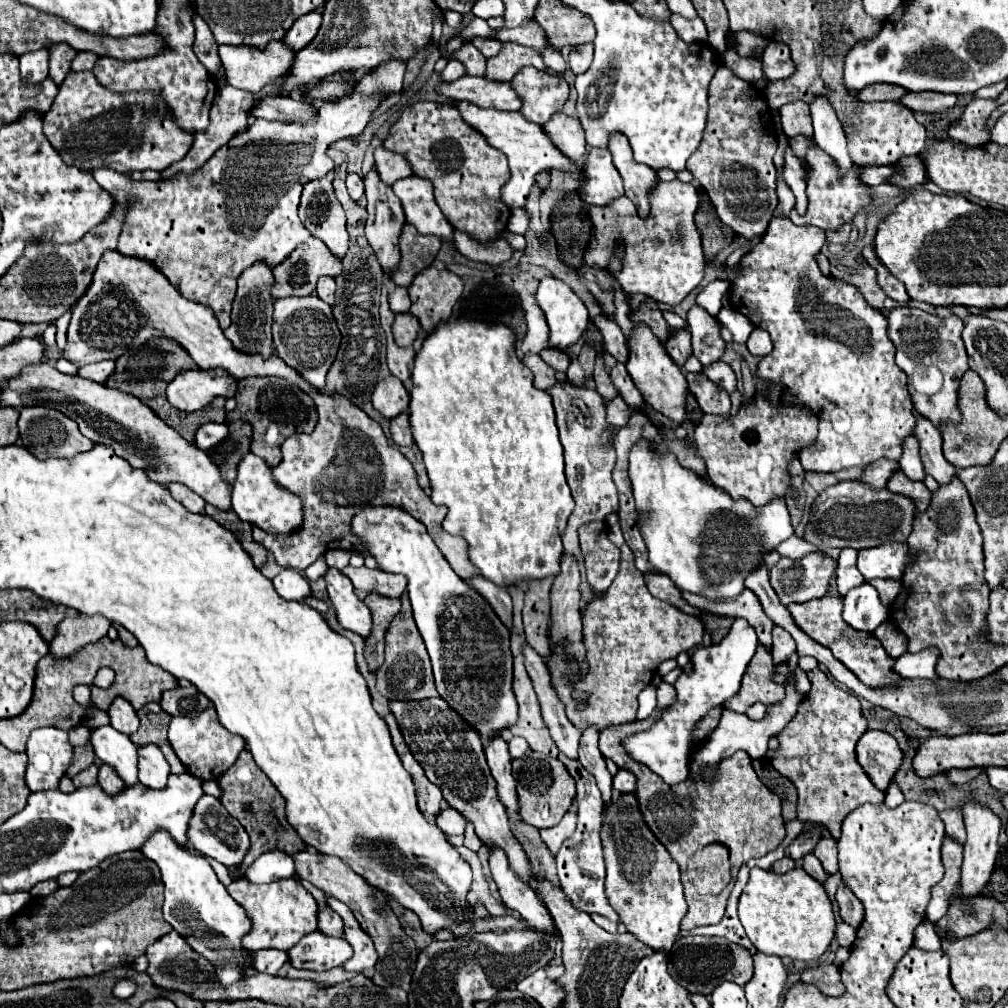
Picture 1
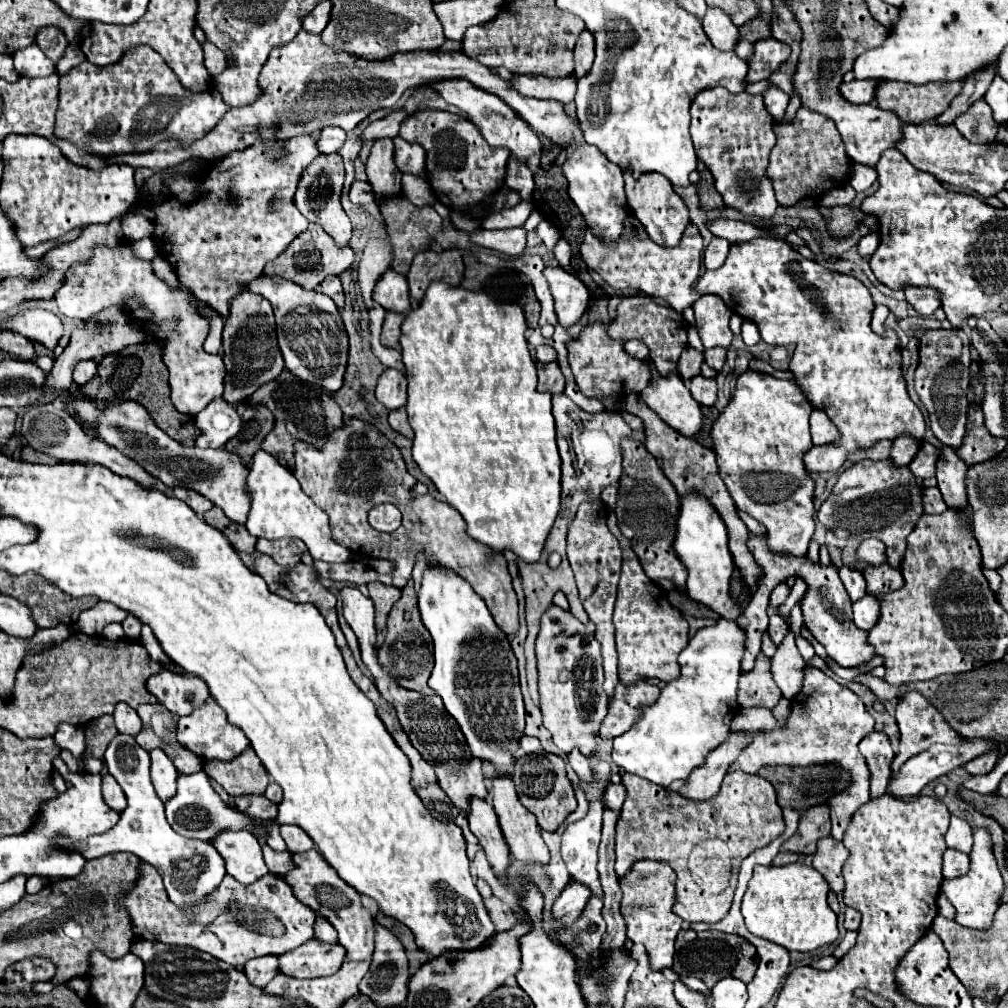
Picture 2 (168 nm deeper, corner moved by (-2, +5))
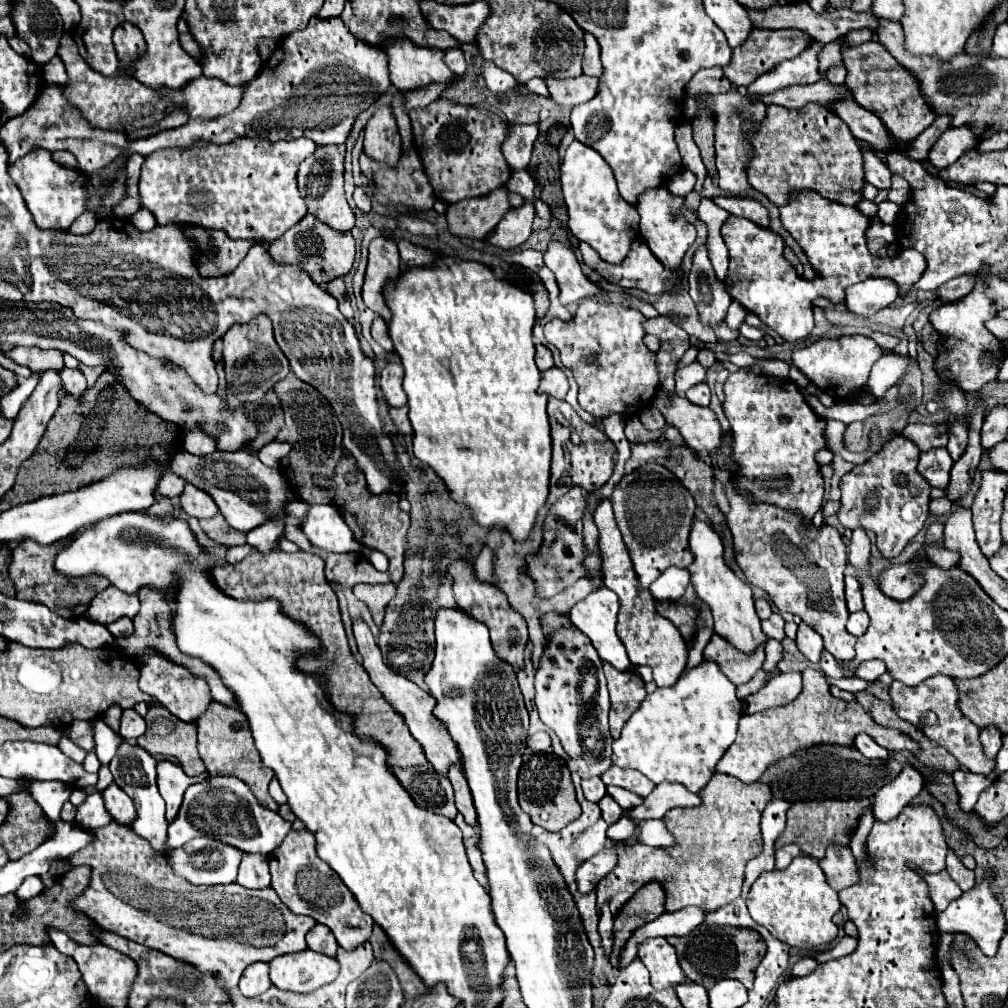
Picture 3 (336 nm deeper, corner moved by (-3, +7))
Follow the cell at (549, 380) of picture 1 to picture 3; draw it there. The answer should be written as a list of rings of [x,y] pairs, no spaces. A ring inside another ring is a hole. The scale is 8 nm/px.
[[[552,367],[552,369],[544,371],[538,393],[546,393],[546,395],[552,395],[556,399],[564,399],[566,393],[568,393],[568,381],[566,381],[564,371],[558,369],[558,367]]]

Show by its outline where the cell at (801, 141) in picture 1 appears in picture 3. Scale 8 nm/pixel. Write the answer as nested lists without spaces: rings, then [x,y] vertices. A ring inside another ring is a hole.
[[[768,105],[766,121],[758,127],[756,135],[752,137],[752,145],[754,145],[754,161],[750,161],[748,169],[750,185],[756,191],[764,193],[778,207],[788,203],[792,191],[802,189],[812,189],[822,197],[840,201],[844,205],[856,205],[862,199],[862,185],[864,185],[862,153],[848,125],[840,117],[836,117],[828,107],[804,105],[802,109],[786,109],[778,105]]]

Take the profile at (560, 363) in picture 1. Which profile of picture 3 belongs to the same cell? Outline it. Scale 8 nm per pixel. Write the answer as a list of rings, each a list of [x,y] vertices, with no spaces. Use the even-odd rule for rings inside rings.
[[[538,343],[538,345],[536,345],[536,365],[538,365],[538,369],[540,369],[540,371],[546,371],[546,369],[550,369],[550,367],[554,365],[550,349],[548,349],[548,347],[544,347],[542,343]]]

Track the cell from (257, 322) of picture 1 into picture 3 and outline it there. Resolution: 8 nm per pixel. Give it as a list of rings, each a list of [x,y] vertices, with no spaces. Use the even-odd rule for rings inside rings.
[[[256,315],[250,323],[232,325],[230,331],[222,337],[224,341],[224,367],[226,367],[226,381],[228,381],[228,393],[240,401],[258,401],[264,397],[268,389],[274,387],[276,381],[284,379],[290,373],[290,365],[286,355],[280,351],[276,339],[272,321],[266,315]]]

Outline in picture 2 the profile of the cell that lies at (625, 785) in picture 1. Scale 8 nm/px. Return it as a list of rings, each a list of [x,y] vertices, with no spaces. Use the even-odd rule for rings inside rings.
[[[609,783],[603,795],[603,805],[611,811],[621,811],[623,801],[625,801],[625,787],[621,783]]]

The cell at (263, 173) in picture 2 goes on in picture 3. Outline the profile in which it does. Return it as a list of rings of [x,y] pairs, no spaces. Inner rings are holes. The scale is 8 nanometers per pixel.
[[[206,229],[214,249],[202,249],[196,255],[196,265],[202,277],[232,273],[238,263],[246,257],[248,249],[260,239],[232,239],[222,229]]]

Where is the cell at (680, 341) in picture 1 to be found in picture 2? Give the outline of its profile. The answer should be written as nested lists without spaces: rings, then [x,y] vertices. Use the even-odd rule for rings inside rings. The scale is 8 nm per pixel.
[[[687,347],[683,351],[683,355],[681,355],[681,359],[679,359],[679,369],[677,369],[679,371],[679,377],[683,381],[693,379],[695,375],[701,373],[701,363],[703,363],[703,353]]]

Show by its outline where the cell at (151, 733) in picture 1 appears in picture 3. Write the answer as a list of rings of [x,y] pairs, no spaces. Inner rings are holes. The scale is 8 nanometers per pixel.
[[[150,705],[146,713],[146,733],[138,745],[148,753],[174,759],[188,775],[202,775],[206,771],[196,749],[196,727],[180,721],[162,705]]]

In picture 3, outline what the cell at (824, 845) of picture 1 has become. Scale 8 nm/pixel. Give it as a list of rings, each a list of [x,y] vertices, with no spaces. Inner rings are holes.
[[[828,845],[824,859],[820,859],[820,867],[826,875],[828,885],[834,891],[842,891],[854,881],[858,881],[858,871],[856,871],[856,859],[846,845]]]

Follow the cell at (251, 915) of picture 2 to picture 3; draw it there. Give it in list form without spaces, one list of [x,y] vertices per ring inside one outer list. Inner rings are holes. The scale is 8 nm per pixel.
[[[110,823],[102,829],[96,829],[94,835],[98,837],[98,841],[94,841],[90,849],[84,849],[82,853],[68,857],[68,861],[72,865],[92,867],[92,881],[86,893],[82,893],[82,897],[78,897],[78,901],[74,903],[74,909],[86,911],[86,915],[92,917],[102,929],[118,933],[146,947],[158,949],[162,953],[168,953],[176,959],[188,961],[200,971],[212,971],[222,977],[224,989],[234,989],[238,985],[242,971],[254,961],[272,961],[278,955],[306,949],[304,935],[314,927],[316,921],[312,917],[292,913],[278,899],[272,887],[256,889],[256,891],[244,889],[238,883],[194,887],[188,881],[182,881],[182,877],[174,875],[172,869],[166,865],[166,859],[154,853],[142,837],[138,837],[136,833],[130,833],[130,829],[126,829],[124,825]],[[186,913],[198,913],[198,917],[210,917],[210,921],[214,921],[214,929],[210,929],[210,933],[198,933],[198,929],[190,929],[190,925],[182,925],[182,921],[186,921]]]

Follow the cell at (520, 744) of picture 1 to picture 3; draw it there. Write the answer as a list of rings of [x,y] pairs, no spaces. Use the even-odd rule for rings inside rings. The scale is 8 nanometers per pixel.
[[[538,732],[532,735],[527,744],[536,753],[550,752],[552,746],[551,738],[546,732]]]

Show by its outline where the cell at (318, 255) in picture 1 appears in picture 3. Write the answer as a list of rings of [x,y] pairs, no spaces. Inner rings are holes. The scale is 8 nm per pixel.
[[[306,215],[302,221],[298,221],[294,227],[290,227],[282,237],[272,241],[268,245],[268,253],[276,263],[286,263],[286,265],[298,265],[304,269],[310,279],[316,285],[328,283],[336,277],[346,275],[352,269],[354,255],[356,255],[356,243],[350,233],[338,233],[330,229],[326,223],[318,221],[312,215]]]

